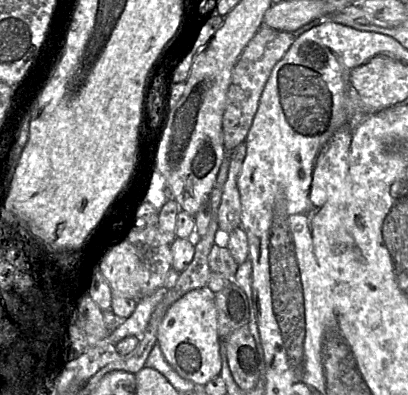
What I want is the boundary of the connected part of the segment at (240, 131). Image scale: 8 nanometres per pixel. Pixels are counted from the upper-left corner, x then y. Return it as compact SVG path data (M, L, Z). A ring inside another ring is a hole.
M262 24L242 51L232 69L226 96L226 107L222 118L223 143L226 151L233 151L245 141L271 71L286 54L295 39L292 32L275 30Z

